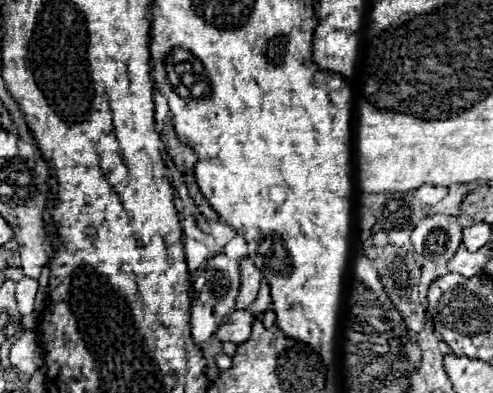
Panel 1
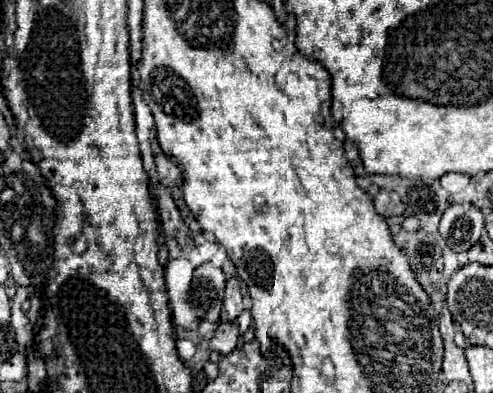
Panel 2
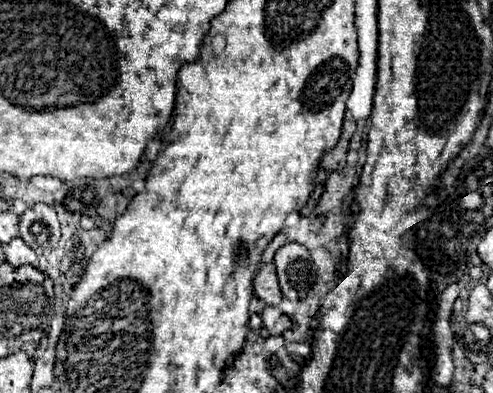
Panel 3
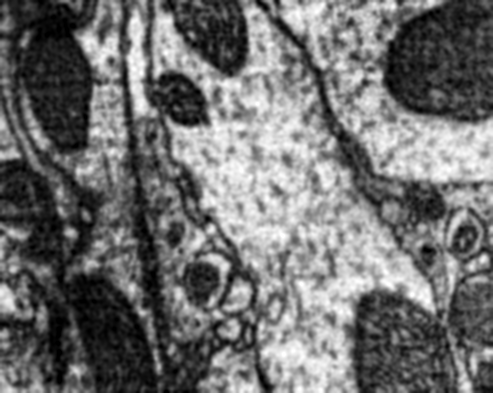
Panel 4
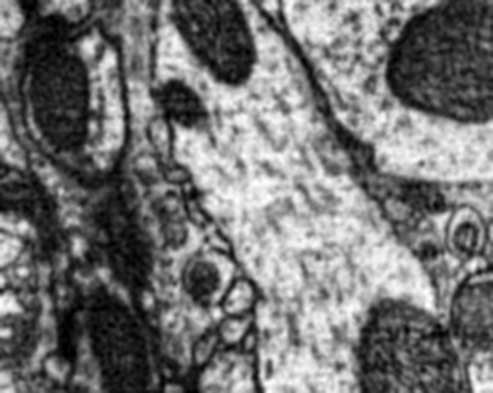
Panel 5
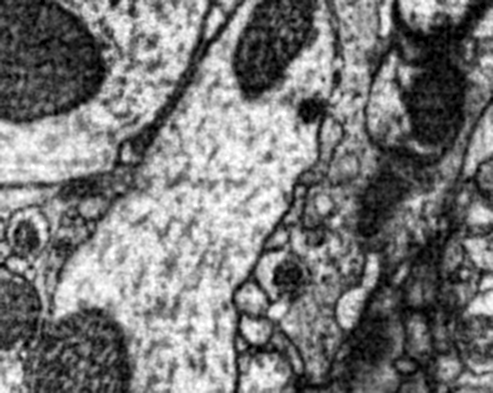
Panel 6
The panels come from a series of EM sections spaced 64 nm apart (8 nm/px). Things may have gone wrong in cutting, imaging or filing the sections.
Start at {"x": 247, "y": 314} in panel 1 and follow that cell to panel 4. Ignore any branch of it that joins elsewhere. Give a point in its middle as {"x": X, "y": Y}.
{"x": 231, "y": 330}

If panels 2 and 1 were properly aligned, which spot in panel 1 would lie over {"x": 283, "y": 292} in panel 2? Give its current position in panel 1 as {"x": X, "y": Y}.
{"x": 303, "y": 303}

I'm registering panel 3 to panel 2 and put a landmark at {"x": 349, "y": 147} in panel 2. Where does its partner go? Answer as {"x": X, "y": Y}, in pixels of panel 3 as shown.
{"x": 155, "y": 151}

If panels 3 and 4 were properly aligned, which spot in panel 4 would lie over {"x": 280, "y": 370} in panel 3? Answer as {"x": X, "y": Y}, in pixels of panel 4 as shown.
{"x": 201, "y": 363}

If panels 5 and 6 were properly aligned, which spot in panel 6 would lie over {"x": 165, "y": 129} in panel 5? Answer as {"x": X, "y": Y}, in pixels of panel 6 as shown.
{"x": 327, "y": 129}

